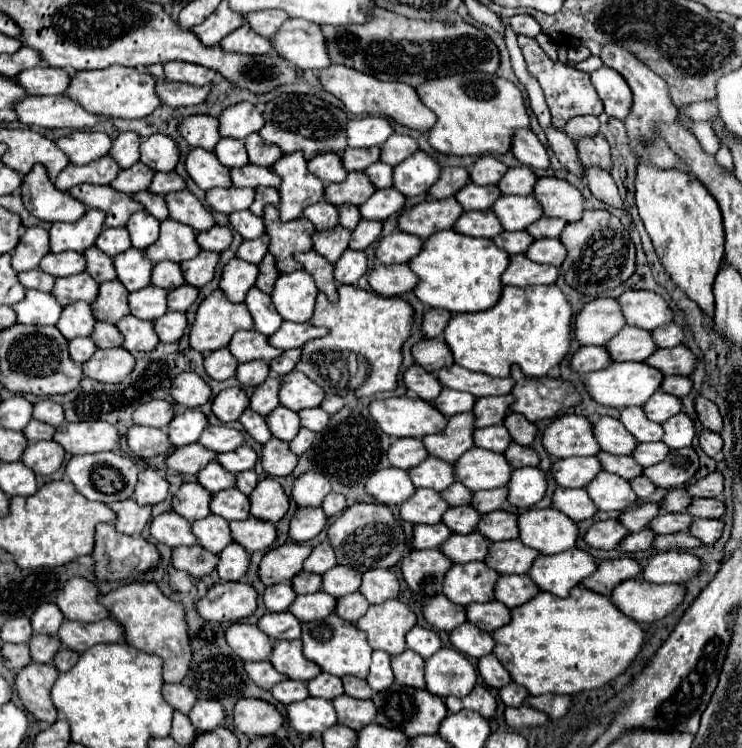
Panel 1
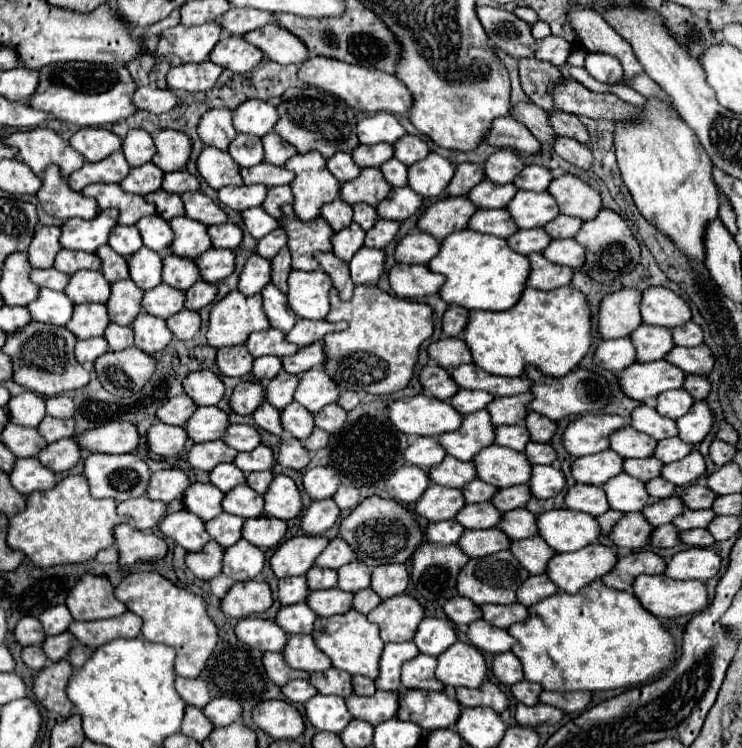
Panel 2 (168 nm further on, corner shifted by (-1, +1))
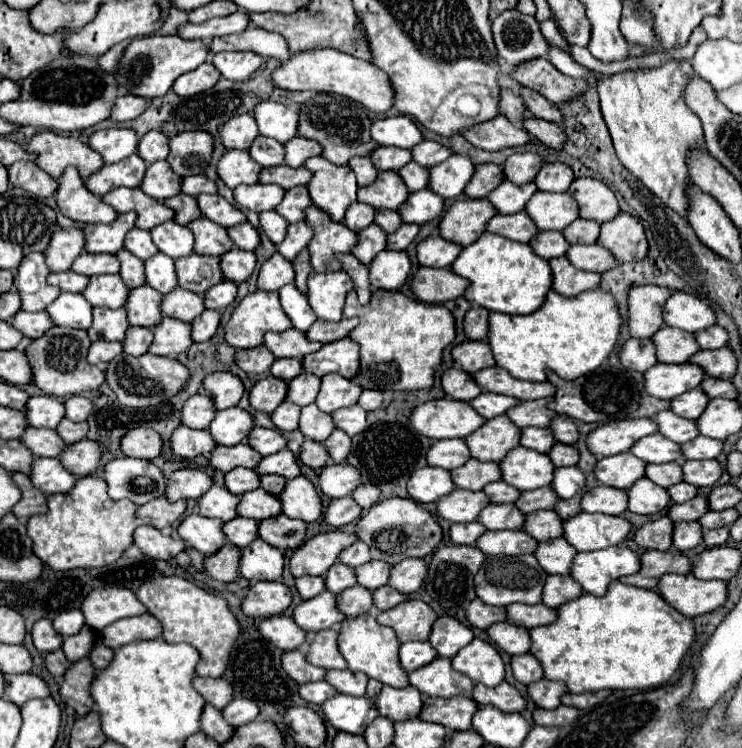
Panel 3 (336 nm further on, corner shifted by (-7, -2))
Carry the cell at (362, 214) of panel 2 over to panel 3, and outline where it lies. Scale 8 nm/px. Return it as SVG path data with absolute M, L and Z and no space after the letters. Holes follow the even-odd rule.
M376 210L374 222L376 222L380 228L384 228L384 232L386 232L386 234L396 232L396 230L398 230L398 226L402 224L402 220L400 220L398 212L394 212L394 210Z

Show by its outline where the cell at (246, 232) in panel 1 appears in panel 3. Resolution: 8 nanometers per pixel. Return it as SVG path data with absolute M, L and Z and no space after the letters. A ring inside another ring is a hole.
M270 210L270 212L260 212L260 226L262 226L264 234L266 234L274 244L278 244L278 242L282 242L284 236L286 236L286 226L288 226L288 222L286 222L278 212Z

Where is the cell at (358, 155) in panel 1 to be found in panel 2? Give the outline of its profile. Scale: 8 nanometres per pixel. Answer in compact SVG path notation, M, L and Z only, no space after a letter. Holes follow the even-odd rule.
M378 143L378 145L358 145L352 153L354 161L360 167L380 167L388 159L394 157L394 147L390 143Z

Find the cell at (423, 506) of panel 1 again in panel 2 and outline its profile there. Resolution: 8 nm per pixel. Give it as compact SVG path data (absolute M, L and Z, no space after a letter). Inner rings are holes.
M432 485L424 491L420 501L416 503L416 513L426 517L428 521L448 521L454 519L456 513L466 505L460 489L448 489L442 485Z

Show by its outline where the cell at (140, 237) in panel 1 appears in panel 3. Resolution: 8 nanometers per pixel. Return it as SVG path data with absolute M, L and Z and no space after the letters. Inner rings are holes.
M168 220L168 222L152 228L150 236L152 236L154 244L158 246L158 250L168 254L174 260L192 254L192 244L194 244L192 232L188 232L186 226L180 226L174 220Z

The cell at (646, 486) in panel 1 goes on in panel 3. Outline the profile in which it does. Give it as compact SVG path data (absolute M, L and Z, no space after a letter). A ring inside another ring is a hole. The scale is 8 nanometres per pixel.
M678 482L670 488L666 488L666 492L670 494L672 502L688 502L696 496L696 488L692 484L686 484L686 482Z

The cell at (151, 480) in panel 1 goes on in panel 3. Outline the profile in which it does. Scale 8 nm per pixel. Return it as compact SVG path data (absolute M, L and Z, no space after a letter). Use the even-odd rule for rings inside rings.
M182 468L168 476L166 484L166 498L168 502L176 500L198 500L208 488L212 486L212 480L206 472L198 468Z

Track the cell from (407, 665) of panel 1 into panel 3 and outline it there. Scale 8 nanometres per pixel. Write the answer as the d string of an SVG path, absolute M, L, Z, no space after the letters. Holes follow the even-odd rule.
M436 656L430 664L414 670L408 674L410 686L418 688L424 696L440 696L440 698L452 698L452 696L470 696L474 682L452 670L450 658Z

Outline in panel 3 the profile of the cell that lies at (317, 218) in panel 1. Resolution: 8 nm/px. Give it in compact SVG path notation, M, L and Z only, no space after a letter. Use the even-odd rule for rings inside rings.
M354 202L344 216L344 224L354 232L360 232L372 222L374 222L374 208L368 204L360 204L360 202Z

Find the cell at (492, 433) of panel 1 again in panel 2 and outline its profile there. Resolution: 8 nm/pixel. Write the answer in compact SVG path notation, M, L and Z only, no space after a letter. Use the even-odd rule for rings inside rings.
M524 425L498 427L496 429L496 445L510 447L514 451L524 451L528 441L530 441L530 433L528 433L528 429Z

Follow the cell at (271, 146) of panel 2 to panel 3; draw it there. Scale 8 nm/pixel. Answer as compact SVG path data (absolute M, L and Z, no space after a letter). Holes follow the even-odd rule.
M294 136L292 140L284 142L284 150L286 150L284 164L290 168L300 168L308 158L320 156L320 152L322 152L318 142L308 140L308 138L300 138L300 136Z

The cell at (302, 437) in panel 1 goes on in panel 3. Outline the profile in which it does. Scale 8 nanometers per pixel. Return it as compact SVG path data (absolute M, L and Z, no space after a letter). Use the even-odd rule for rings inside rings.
M334 430L330 434L330 438L324 442L324 448L328 448L328 454L330 454L330 460L334 462L342 462L348 452L350 452L350 436L344 434L342 430Z

